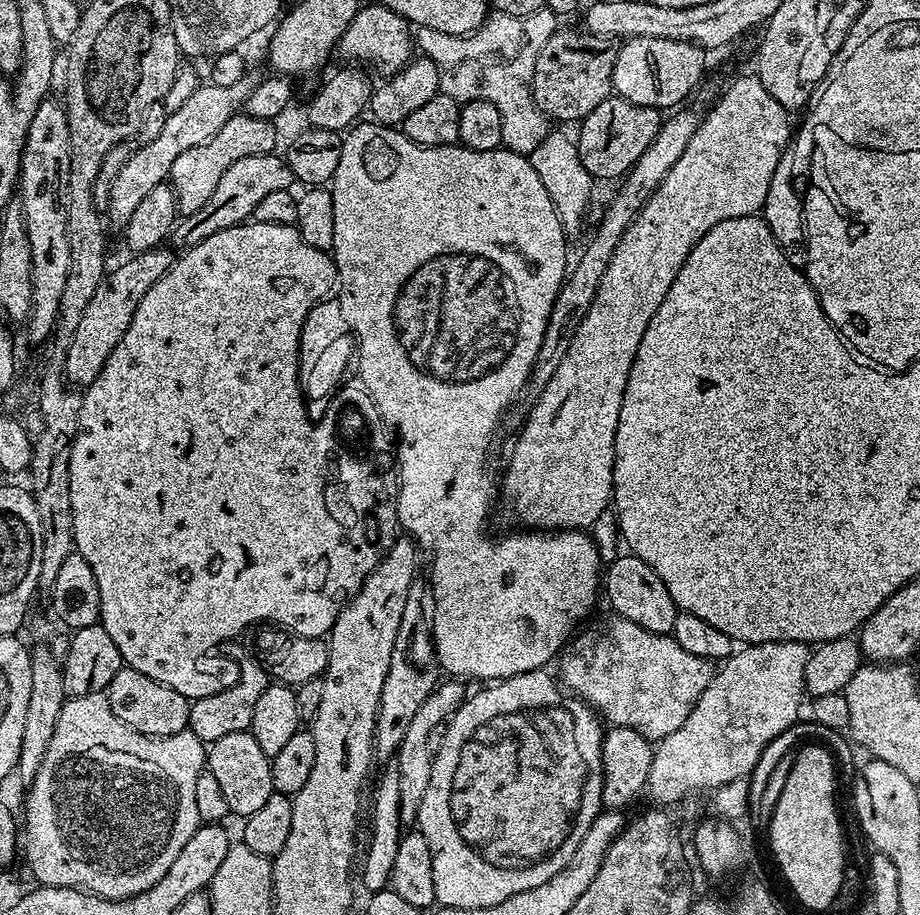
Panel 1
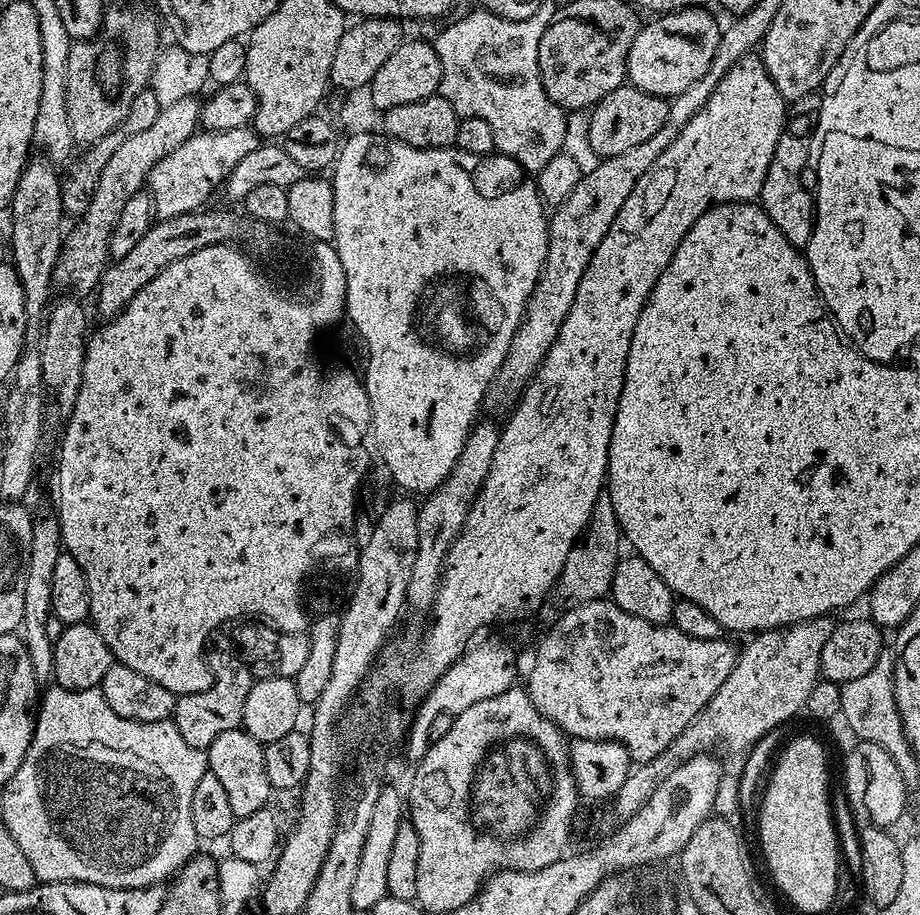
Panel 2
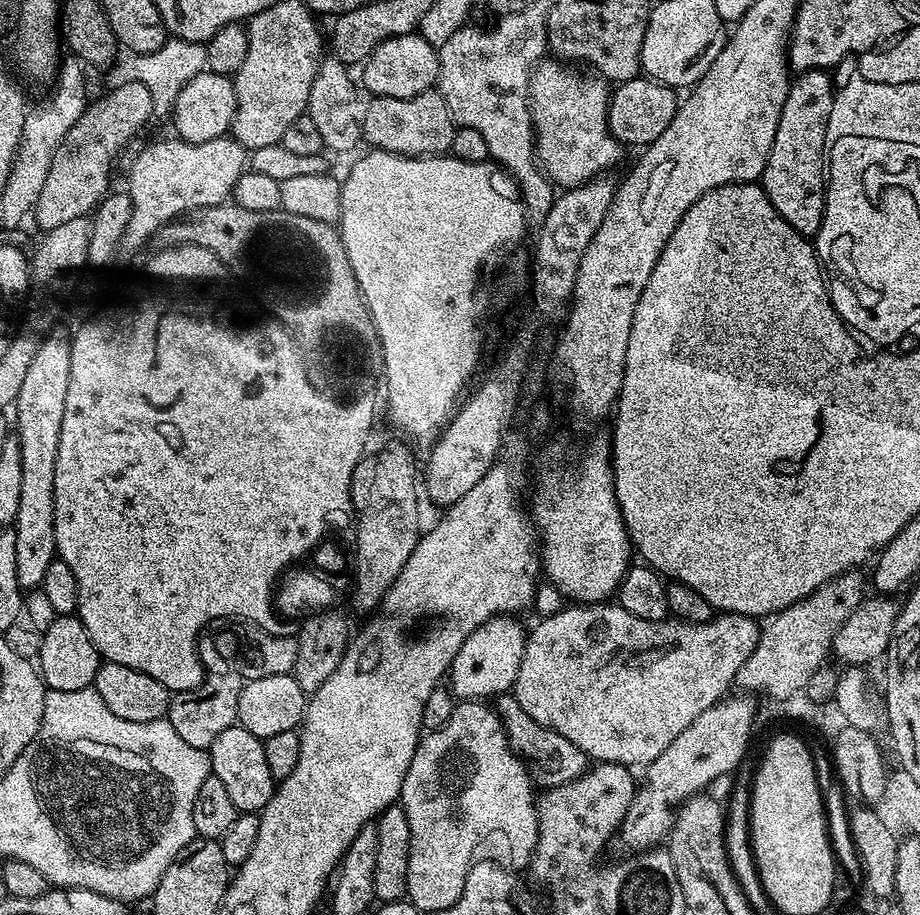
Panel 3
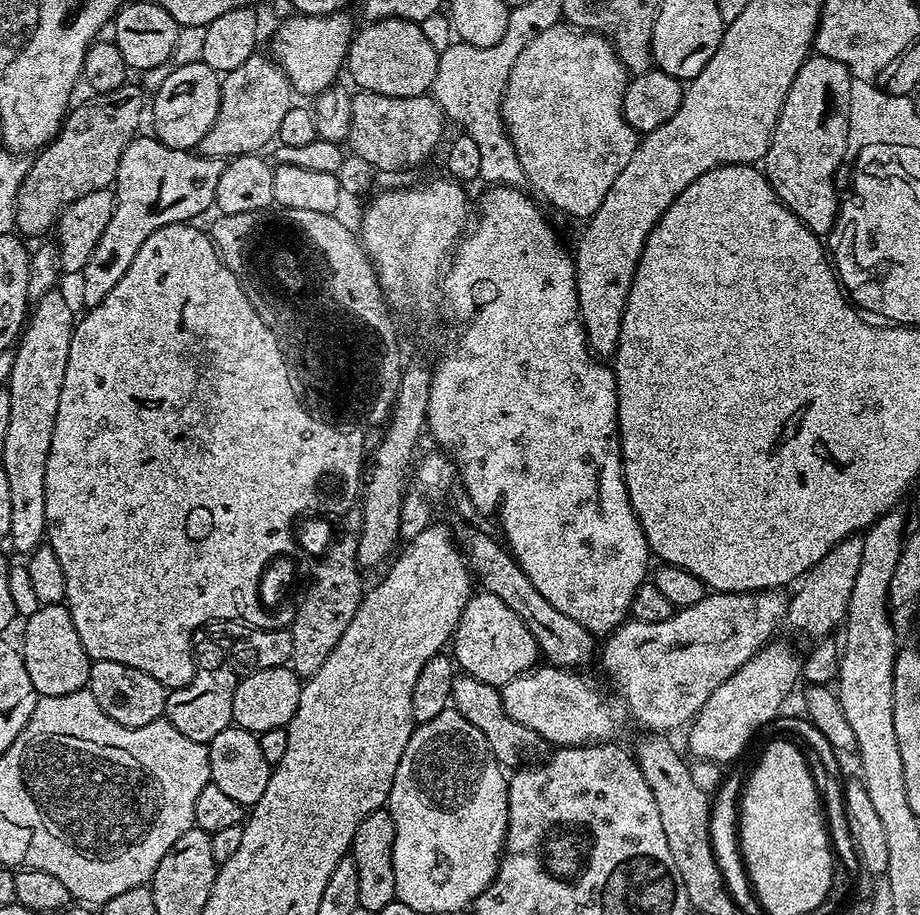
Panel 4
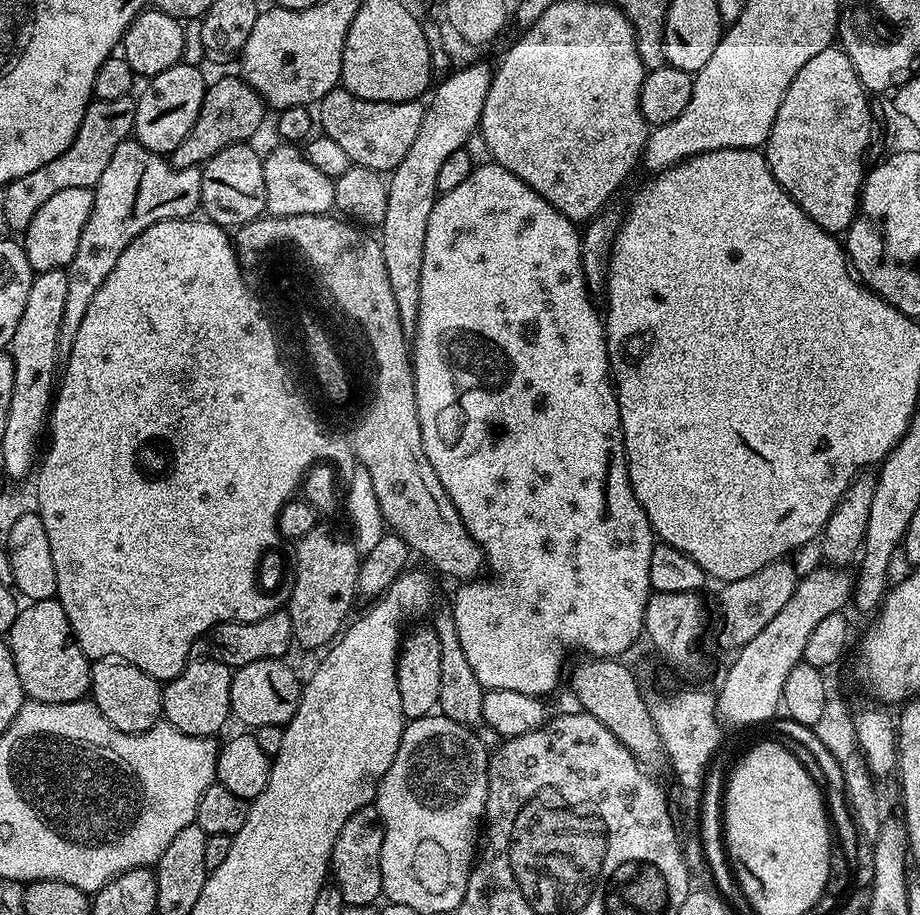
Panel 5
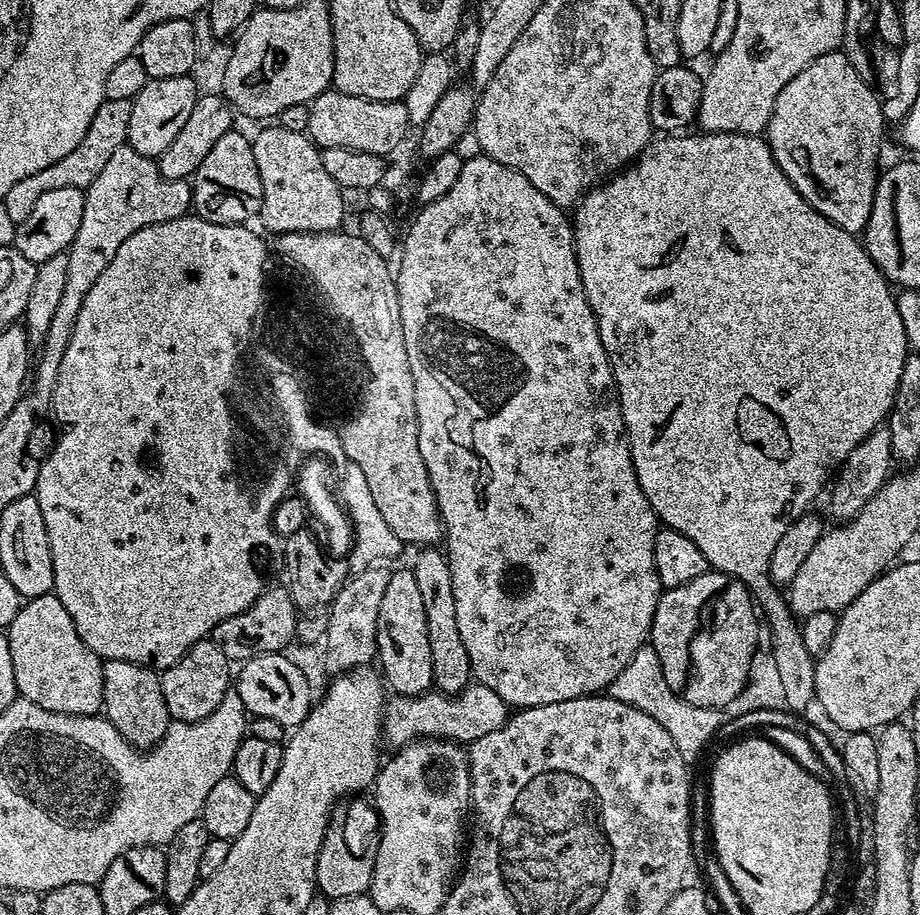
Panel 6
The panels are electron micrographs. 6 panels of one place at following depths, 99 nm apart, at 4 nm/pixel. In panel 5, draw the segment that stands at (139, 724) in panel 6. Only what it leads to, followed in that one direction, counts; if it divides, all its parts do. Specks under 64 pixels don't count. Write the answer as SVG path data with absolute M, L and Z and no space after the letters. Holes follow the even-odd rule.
M107 656L91 661L92 686L90 699L102 710L112 727L123 732L145 732L161 723L164 711L162 684L146 674L146 670L138 670L130 662L117 656Z

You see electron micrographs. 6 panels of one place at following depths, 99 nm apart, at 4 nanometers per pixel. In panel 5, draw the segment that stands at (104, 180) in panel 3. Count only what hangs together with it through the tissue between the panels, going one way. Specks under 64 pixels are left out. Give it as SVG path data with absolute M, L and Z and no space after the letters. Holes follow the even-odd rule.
M131 95L109 100L93 99L82 118L82 126L78 126L74 142L70 142L70 146L62 150L54 162L46 162L46 166L38 166L38 170L22 174L22 178L12 180L3 189L2 207L6 210L9 229L23 234L30 226L30 218L38 214L38 206L42 206L42 202L53 194L58 194L58 190L95 189L98 178L102 178L102 170L106 170L106 166L110 166L110 158L114 158L114 150L118 150L120 143L133 135L135 113L136 102Z

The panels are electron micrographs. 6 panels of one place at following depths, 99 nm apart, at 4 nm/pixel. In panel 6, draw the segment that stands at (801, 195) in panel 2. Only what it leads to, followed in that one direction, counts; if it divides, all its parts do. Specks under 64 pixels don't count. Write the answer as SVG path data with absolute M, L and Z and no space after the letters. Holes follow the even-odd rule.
M837 50L822 54L818 58L814 58L814 62L810 62L801 72L794 74L794 78L790 78L790 82L786 82L786 86L782 86L782 92L778 94L778 98L774 102L772 117L766 129L766 139L768 145L772 148L772 156L786 174L789 182L796 187L798 194L802 194L802 198L806 198L806 202L815 212L822 214L827 220L834 222L842 230L853 234L863 233L866 222L870 218L870 210L874 206L874 194L876 193L876 181L878 179L876 163L879 160L881 163L882 149L886 144L886 135L884 136L886 121L882 100L878 92L875 92L868 83L869 81L865 77L858 74L858 70L854 70L854 66L850 66L850 62L845 58L843 51Z

